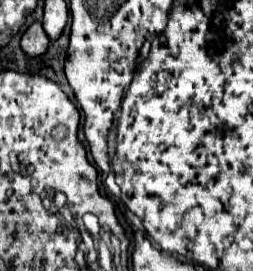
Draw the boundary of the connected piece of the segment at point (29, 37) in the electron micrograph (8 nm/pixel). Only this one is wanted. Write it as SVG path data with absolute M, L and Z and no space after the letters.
M39 22L31 24L29 30L21 38L21 50L29 58L37 58L37 56L43 56L47 52L47 48L49 48L49 38L47 38L43 26Z

